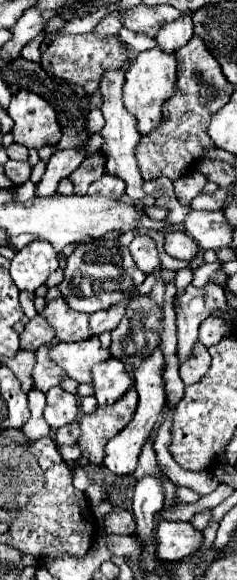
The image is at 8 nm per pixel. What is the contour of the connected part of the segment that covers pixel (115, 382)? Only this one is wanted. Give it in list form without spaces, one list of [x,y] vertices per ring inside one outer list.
[[[109,359],[93,367],[93,387],[99,405],[111,405],[133,387],[133,379],[121,361]]]

